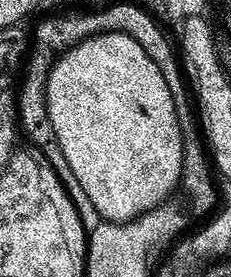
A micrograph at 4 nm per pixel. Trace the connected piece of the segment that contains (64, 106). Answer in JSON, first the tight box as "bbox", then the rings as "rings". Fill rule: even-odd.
{"bbox":[44,32,184,221],"rings":[[[100,32],[97,36],[81,40],[67,52],[60,53],[56,63],[48,71],[48,85],[44,87],[44,97],[48,103],[50,122],[54,126],[54,144],[62,150],[74,178],[78,178],[78,182],[94,204],[94,210],[100,218],[105,221],[133,220],[136,216],[164,203],[177,191],[180,175],[184,169],[184,139],[176,117],[174,98],[170,94],[170,86],[166,86],[166,78],[162,78],[162,70],[158,70],[158,66],[154,62],[154,58],[150,58],[150,54],[146,54],[146,50],[142,50],[142,46],[138,46],[138,42],[134,42],[134,38],[130,38],[130,34]]]}

